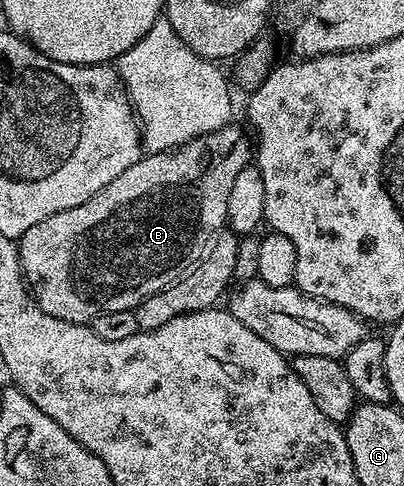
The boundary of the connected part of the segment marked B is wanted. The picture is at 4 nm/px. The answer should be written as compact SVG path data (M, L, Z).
M229 123L219 130L213 130L212 133L205 134L203 137L197 137L187 144L183 144L178 148L166 152L152 152L150 154L140 155L137 162L133 162L133 166L129 166L129 170L125 170L125 174L121 174L118 178L113 178L113 182L109 182L109 186L105 186L105 190L101 190L97 194L93 194L93 198L89 198L89 202L81 202L81 206L73 206L73 210L61 210L61 214L53 214L53 218L45 218L45 222L37 222L37 226L32 226L29 230L25 230L25 234L18 237L17 243L19 246L19 261L21 262L21 270L23 271L23 279L29 285L29 291L35 298L35 303L38 304L41 310L45 310L45 314L49 314L53 318L61 318L65 322L75 322L76 324L90 325L93 318L97 318L97 314L109 314L109 310L134 310L138 304L145 302L145 298L155 296L161 290L165 290L171 284L175 284L183 279L192 268L199 263L203 256L206 255L208 248L212 245L212 241L220 232L224 231L227 223L227 207L229 206L229 193L233 190L233 181L237 178L237 174L241 174L241 170L248 167L253 160L253 140L250 135L247 136L241 129L235 128L234 123Z

